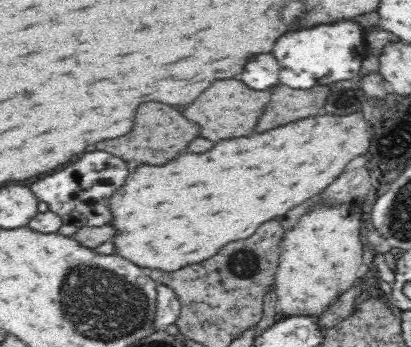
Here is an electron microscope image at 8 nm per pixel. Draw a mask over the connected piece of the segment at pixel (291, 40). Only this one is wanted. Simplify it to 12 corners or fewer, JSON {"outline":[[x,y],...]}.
{"outline":[[357,22],[281,36],[279,82],[309,90],[360,74]]}

